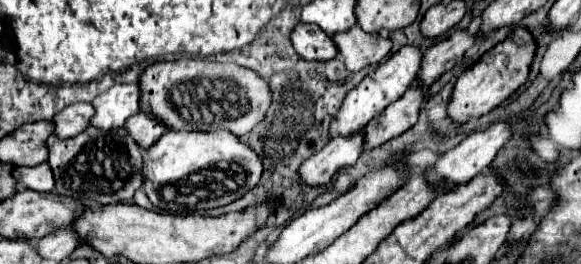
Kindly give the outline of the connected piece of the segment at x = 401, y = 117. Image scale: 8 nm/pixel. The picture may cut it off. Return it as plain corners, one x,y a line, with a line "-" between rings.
413,85
405,91
401,99
391,103
373,123
367,123
363,133
363,145
365,149
375,149
389,139
405,133
409,127
415,125
421,103
425,99
427,89
421,89
419,85

